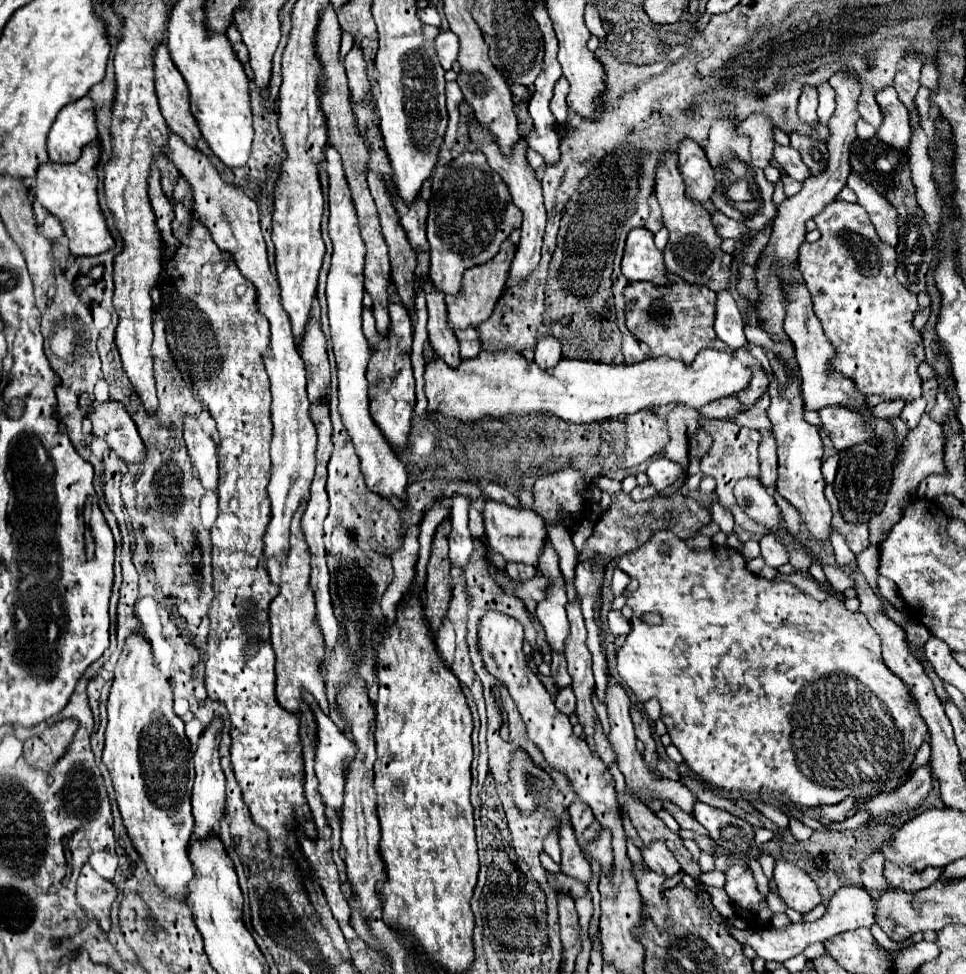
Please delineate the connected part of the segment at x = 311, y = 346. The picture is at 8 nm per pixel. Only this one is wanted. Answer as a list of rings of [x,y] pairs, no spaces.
[[[314,319],[308,321],[308,329],[304,329],[304,341],[298,345],[298,353],[302,361],[306,363],[306,375],[308,375],[308,399],[310,403],[320,403],[320,399],[326,397],[330,387],[330,365],[328,365],[328,353],[326,353],[326,337],[320,329],[320,321]]]

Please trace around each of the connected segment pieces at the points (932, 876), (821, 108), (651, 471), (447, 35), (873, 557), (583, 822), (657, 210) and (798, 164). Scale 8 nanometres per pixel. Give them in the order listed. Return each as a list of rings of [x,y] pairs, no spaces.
[[[892,861],[884,863],[884,877],[888,877],[894,887],[904,889],[906,893],[914,893],[936,883],[942,871],[944,869],[922,869],[916,873],[916,869],[908,869],[908,865],[892,865]]]
[[[824,81],[818,85],[818,93],[820,93],[820,105],[818,105],[818,117],[822,123],[826,123],[832,113],[834,113],[834,89]]]
[[[656,457],[654,461],[650,461],[650,465],[646,467],[646,475],[650,479],[650,483],[662,491],[668,485],[672,485],[672,481],[676,481],[676,477],[680,477],[680,473],[684,473],[684,467],[666,459],[666,457]]]
[[[452,31],[440,33],[436,39],[436,53],[438,53],[440,65],[448,71],[458,55],[458,37]]]
[[[868,547],[864,549],[860,555],[858,555],[858,569],[864,573],[864,577],[868,577],[868,583],[872,585],[872,589],[878,593],[878,585],[876,585],[876,579],[878,579],[878,547]]]
[[[582,801],[572,803],[572,805],[568,807],[568,815],[570,815],[572,827],[574,827],[574,831],[576,831],[576,837],[580,837],[582,831],[584,831],[588,825],[592,825],[592,821],[594,821],[592,809],[588,809],[588,805],[582,803]]]
[[[654,195],[650,197],[648,202],[650,207],[650,216],[646,222],[645,228],[647,228],[653,234],[656,234],[662,227],[661,225],[662,211]]]
[[[776,145],[774,149],[774,159],[778,161],[778,165],[788,171],[790,177],[794,177],[796,181],[804,181],[806,177],[810,177],[812,173],[808,173],[808,167],[804,165],[800,153],[794,147],[784,147],[784,145]]]

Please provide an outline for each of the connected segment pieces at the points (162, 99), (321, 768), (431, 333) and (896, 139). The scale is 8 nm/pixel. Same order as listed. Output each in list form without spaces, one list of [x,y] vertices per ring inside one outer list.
[[[166,45],[156,47],[154,65],[156,65],[156,93],[166,125],[170,127],[172,133],[182,137],[186,145],[196,147],[202,133],[196,125],[196,119],[190,113],[188,87],[180,71],[172,63]]]
[[[304,693],[304,699],[312,707],[316,723],[318,723],[318,743],[316,743],[318,793],[322,795],[322,799],[328,807],[340,811],[342,805],[344,805],[344,765],[348,765],[348,761],[352,761],[352,757],[356,757],[356,745],[352,745],[352,741],[332,723],[332,719],[318,709],[318,705],[316,705],[316,701],[310,693]]]
[[[424,277],[424,293],[426,293],[426,307],[428,307],[428,339],[434,351],[450,363],[452,367],[458,365],[462,359],[458,355],[458,339],[452,329],[448,329],[448,313],[444,303],[444,293],[436,293],[432,289],[430,277]]]
[[[886,87],[876,95],[876,101],[882,109],[884,121],[876,131],[878,141],[892,145],[894,149],[908,149],[910,143],[910,125],[908,125],[908,109],[896,95],[894,87]]]

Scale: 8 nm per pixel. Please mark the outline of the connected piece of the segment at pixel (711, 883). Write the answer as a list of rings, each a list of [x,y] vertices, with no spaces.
[[[710,871],[708,873],[702,873],[702,883],[706,887],[724,887],[724,873],[722,871]]]

